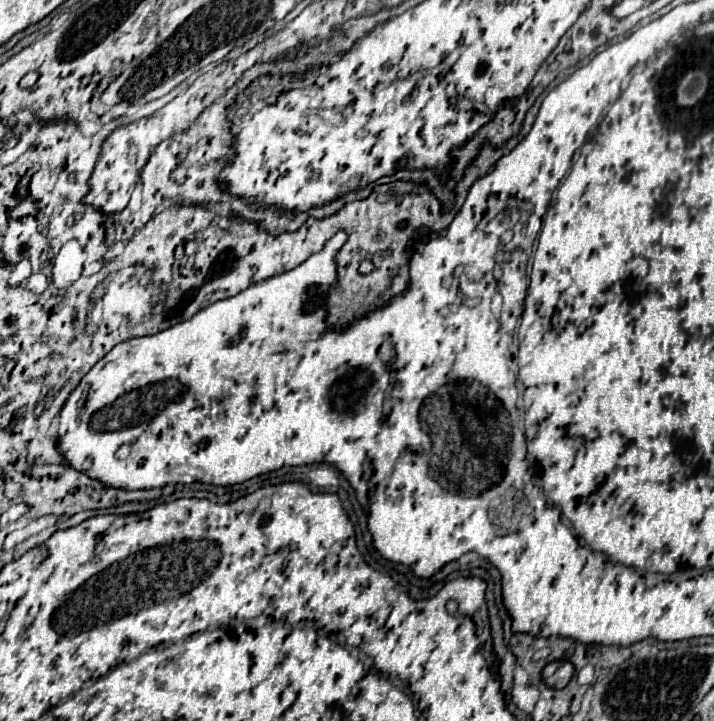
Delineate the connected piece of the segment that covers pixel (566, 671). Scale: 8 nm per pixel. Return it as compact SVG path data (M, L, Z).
M555 660L543 668L543 680L549 688L565 688L575 674L575 666L569 660Z

